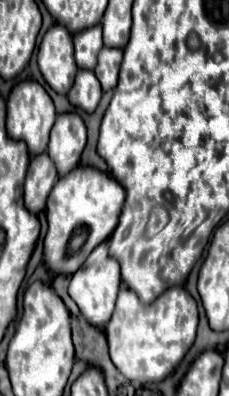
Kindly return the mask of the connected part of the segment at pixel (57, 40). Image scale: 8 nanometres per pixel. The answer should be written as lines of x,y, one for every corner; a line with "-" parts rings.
53,24
45,32
37,54
37,64
45,82
57,94
69,92
77,74
77,64
73,58
73,36
65,26

